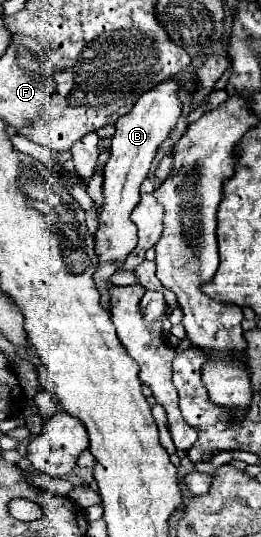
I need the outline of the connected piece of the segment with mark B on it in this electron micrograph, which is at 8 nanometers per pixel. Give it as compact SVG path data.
M166 80L144 92L130 114L118 118L116 132L112 136L110 158L104 166L104 182L102 182L102 196L104 204L98 214L98 228L94 232L94 250L100 262L114 262L118 268L126 260L126 256L136 246L136 226L130 220L132 210L140 202L140 184L148 176L150 164L158 146L168 138L170 130L176 126L180 118L182 102L180 102L180 88L176 82Z

